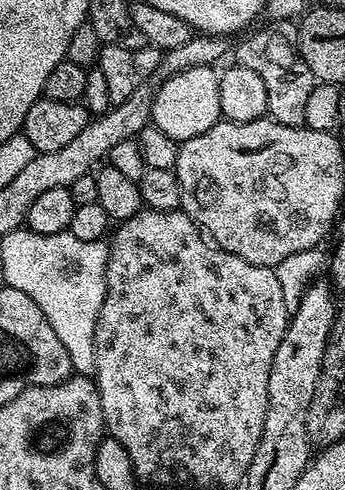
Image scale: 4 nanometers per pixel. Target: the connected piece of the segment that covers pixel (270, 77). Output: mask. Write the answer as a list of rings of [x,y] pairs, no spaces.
[[[293,20],[270,21],[263,29],[255,31],[251,37],[243,36],[238,46],[233,46],[232,57],[237,64],[248,67],[264,82],[268,91],[267,114],[273,120],[285,125],[305,125],[304,107],[308,104],[308,95],[312,95],[315,87],[312,71],[308,71],[308,63],[298,50],[298,27]]]

